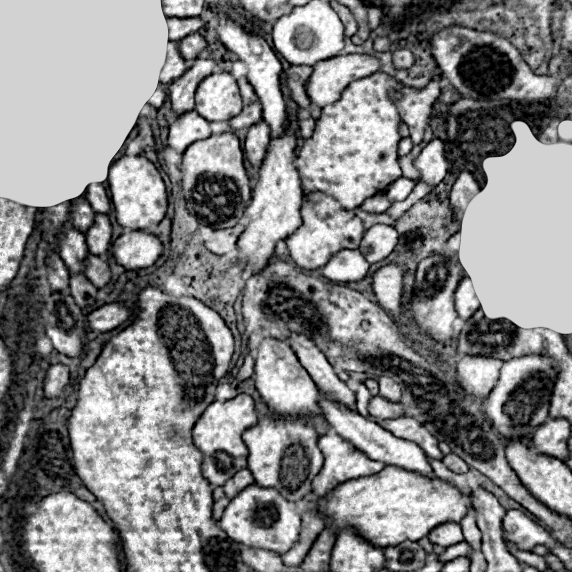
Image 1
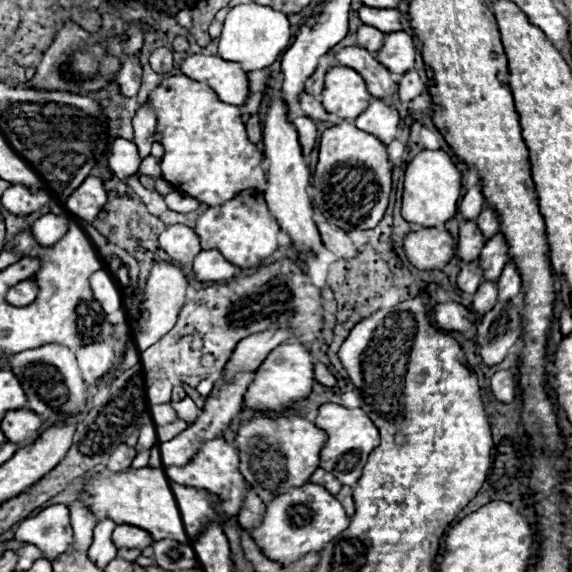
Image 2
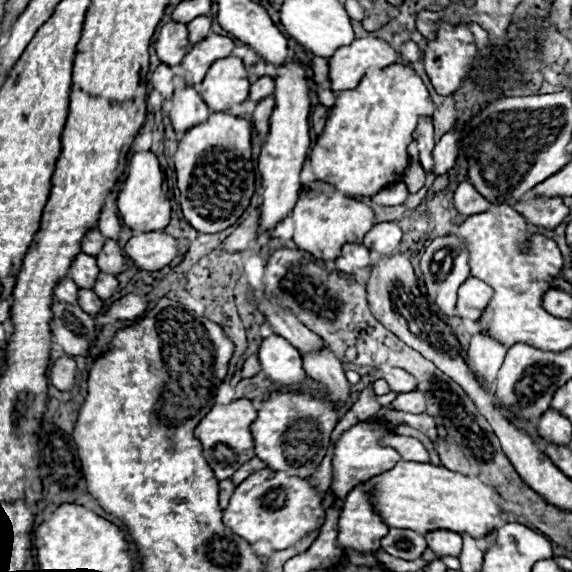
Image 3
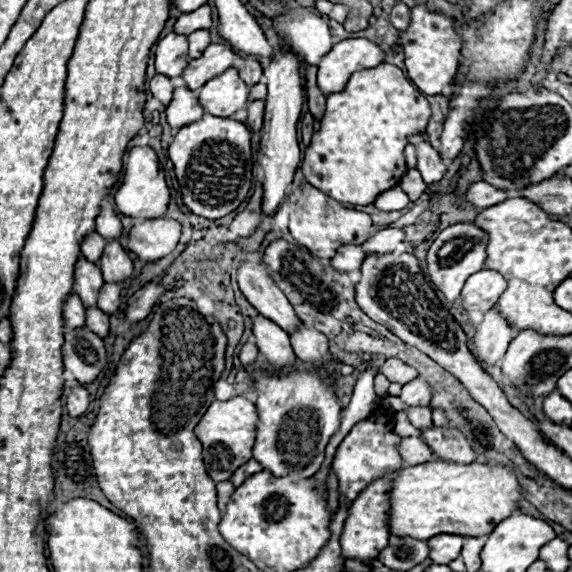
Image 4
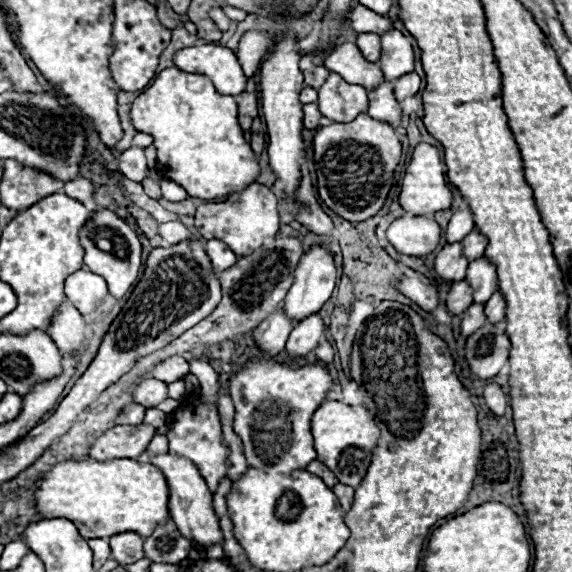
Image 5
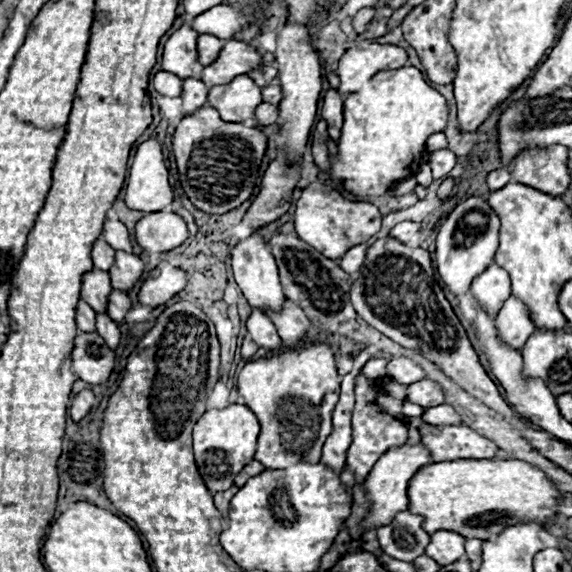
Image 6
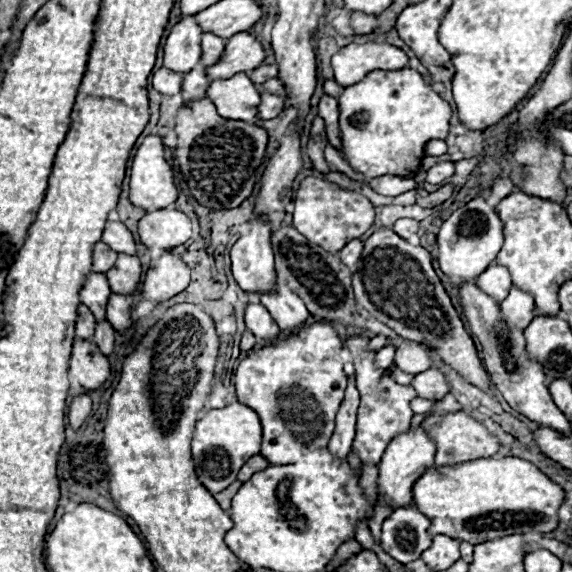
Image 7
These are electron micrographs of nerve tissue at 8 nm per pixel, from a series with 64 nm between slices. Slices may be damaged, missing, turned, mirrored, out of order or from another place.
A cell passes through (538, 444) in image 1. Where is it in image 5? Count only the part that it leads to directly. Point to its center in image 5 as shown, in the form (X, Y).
(9, 407)

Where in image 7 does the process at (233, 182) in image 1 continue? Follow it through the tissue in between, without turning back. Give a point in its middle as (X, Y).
(219, 157)

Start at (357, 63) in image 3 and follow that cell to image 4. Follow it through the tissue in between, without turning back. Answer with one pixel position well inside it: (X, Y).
(351, 55)

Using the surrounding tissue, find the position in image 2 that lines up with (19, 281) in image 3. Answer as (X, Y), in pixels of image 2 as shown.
(553, 279)

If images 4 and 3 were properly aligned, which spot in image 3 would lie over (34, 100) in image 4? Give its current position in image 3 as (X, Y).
(45, 92)

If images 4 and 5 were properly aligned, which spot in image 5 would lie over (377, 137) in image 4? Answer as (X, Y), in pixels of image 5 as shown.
(186, 136)

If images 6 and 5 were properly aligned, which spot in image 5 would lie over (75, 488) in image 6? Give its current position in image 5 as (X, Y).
(498, 489)

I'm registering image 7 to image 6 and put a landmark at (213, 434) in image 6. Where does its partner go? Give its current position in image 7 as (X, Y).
(213, 431)

